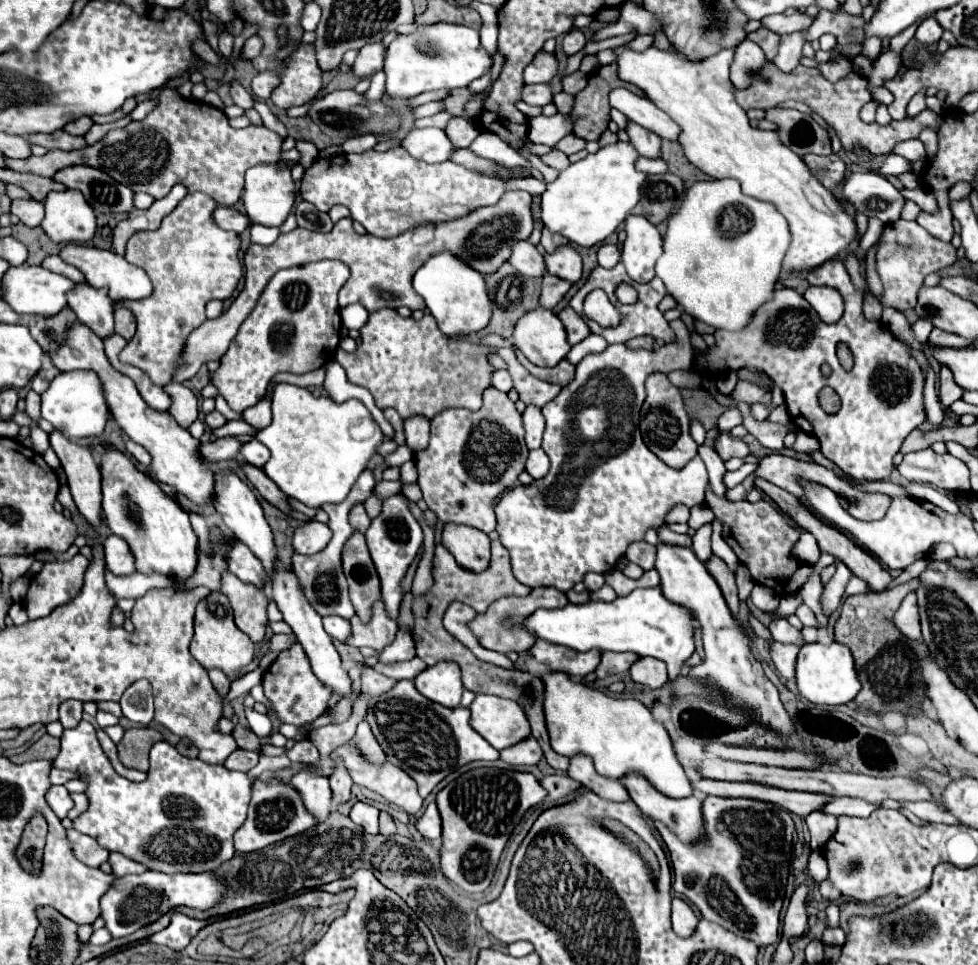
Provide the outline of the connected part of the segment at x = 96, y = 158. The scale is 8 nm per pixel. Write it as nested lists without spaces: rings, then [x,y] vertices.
[[[164,87],[160,93],[160,103],[154,107],[154,111],[144,121],[132,121],[124,129],[114,129],[102,141],[98,141],[86,149],[80,149],[80,151],[52,149],[42,157],[34,157],[34,155],[30,155],[26,159],[4,157],[4,161],[6,161],[6,167],[10,167],[12,171],[34,173],[40,177],[52,177],[60,167],[84,163],[84,165],[92,165],[96,169],[106,171],[108,175],[112,175],[112,179],[124,183],[134,193],[144,191],[144,193],[152,195],[154,199],[162,199],[172,189],[172,185],[182,183],[188,187],[188,193],[202,191],[202,193],[208,193],[218,205],[234,205],[244,191],[244,173],[254,165],[278,163],[280,147],[282,147],[282,137],[276,135],[274,131],[270,131],[268,127],[250,125],[246,129],[232,129],[228,125],[228,117],[220,109],[210,107],[210,105],[206,107],[202,101],[182,99],[172,89]]]

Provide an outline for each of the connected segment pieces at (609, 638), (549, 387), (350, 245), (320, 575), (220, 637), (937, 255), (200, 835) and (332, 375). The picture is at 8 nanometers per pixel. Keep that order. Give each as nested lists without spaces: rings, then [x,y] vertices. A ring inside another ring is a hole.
[[[660,587],[652,589],[634,589],[626,597],[616,597],[612,603],[606,601],[588,601],[588,603],[568,603],[566,607],[560,609],[538,609],[532,615],[528,615],[522,623],[518,623],[524,631],[534,635],[536,639],[544,639],[548,643],[564,645],[576,651],[632,651],[636,655],[650,655],[656,659],[662,659],[668,665],[668,679],[676,679],[680,673],[680,667],[684,661],[694,653],[694,641],[692,641],[692,631],[694,631],[694,619],[684,607],[674,607],[662,593]]]
[[[498,349],[498,355],[506,361],[512,381],[514,381],[514,389],[520,393],[520,399],[526,405],[544,407],[550,399],[554,399],[560,393],[560,389],[562,389],[560,385],[538,381],[534,375],[528,375],[528,371],[518,363],[512,349]]]
[[[508,191],[496,205],[480,207],[470,215],[466,215],[464,219],[442,223],[440,227],[422,227],[420,231],[406,231],[404,235],[392,239],[380,239],[368,233],[358,235],[352,229],[350,217],[344,217],[334,225],[330,233],[314,233],[296,227],[294,231],[280,233],[280,237],[272,245],[252,243],[244,255],[244,265],[246,265],[244,289],[238,293],[238,297],[234,299],[234,303],[226,313],[222,313],[218,319],[208,319],[196,331],[192,331],[184,347],[186,353],[184,367],[182,371],[176,371],[176,381],[182,383],[186,379],[192,379],[200,369],[200,365],[208,361],[220,361],[220,357],[236,337],[238,327],[242,325],[246,315],[254,309],[266,283],[280,269],[320,259],[340,259],[354,273],[354,281],[348,281],[340,291],[340,307],[346,307],[350,303],[360,303],[362,307],[366,307],[368,313],[374,313],[384,307],[390,309],[408,307],[414,311],[414,309],[424,309],[424,299],[420,299],[420,295],[416,295],[412,287],[412,275],[416,273],[420,263],[426,263],[438,251],[450,249],[482,275],[490,275],[508,259],[512,243],[528,239],[530,233],[532,233],[530,195],[524,195],[524,191]]]
[[[364,471],[364,475],[360,475],[360,479],[356,481],[356,487],[352,487],[350,495],[338,503],[338,505],[332,505],[332,503],[326,503],[322,509],[330,515],[330,529],[334,529],[334,535],[330,539],[330,543],[326,545],[326,549],[322,549],[320,553],[316,555],[294,555],[292,557],[292,571],[294,575],[298,577],[298,583],[300,583],[300,589],[304,591],[308,603],[316,609],[318,615],[322,617],[328,617],[328,615],[340,615],[344,619],[350,619],[354,615],[354,607],[348,599],[348,585],[346,585],[346,577],[342,573],[342,567],[340,567],[340,551],[342,551],[342,545],[344,541],[352,535],[352,527],[348,523],[348,511],[352,509],[352,505],[360,503],[360,501],[366,501],[366,497],[372,493],[374,489],[374,477],[372,477],[372,471]]]
[[[212,591],[196,607],[196,615],[194,615],[194,639],[190,643],[190,653],[206,669],[214,669],[214,667],[222,669],[224,675],[230,681],[238,679],[242,667],[250,665],[254,661],[254,657],[256,657],[252,639],[234,625],[234,617],[232,617],[232,609],[228,607],[228,599],[220,591]]]
[[[898,219],[896,223],[886,225],[880,235],[878,253],[876,253],[876,269],[884,283],[884,295],[916,295],[926,275],[952,265],[956,259],[958,255],[952,243],[944,243],[932,237],[916,221]],[[904,247],[908,247],[908,251],[904,251]]]
[[[80,721],[78,727],[66,729],[60,739],[62,751],[52,761],[52,765],[56,769],[78,773],[78,777],[86,783],[86,797],[90,801],[88,809],[72,821],[74,829],[94,837],[104,849],[118,851],[124,857],[134,859],[160,873],[204,873],[232,859],[232,835],[244,823],[250,803],[250,779],[246,777],[246,773],[184,757],[168,741],[158,741],[150,749],[150,769],[146,781],[134,783],[114,771],[110,759],[96,739],[96,729],[92,727],[92,723]]]
[[[332,361],[332,363],[328,365],[328,369],[326,369],[326,379],[324,379],[324,385],[322,385],[322,387],[324,387],[326,393],[328,393],[334,401],[338,401],[338,403],[348,401],[348,399],[360,399],[360,401],[372,411],[372,417],[378,421],[378,425],[380,425],[380,429],[384,431],[384,435],[386,435],[388,439],[394,437],[392,425],[382,417],[382,409],[376,407],[370,391],[364,389],[364,387],[358,387],[358,385],[350,383],[348,377],[346,377],[346,373],[344,373],[344,369],[340,367],[340,363]]]

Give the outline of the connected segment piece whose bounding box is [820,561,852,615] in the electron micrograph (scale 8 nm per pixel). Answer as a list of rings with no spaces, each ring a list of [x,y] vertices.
[[[836,561],[836,573],[824,585],[822,595],[820,595],[820,607],[822,607],[824,615],[830,615],[840,605],[840,599],[844,595],[844,587],[846,587],[846,583],[848,583],[850,577],[852,577],[852,573],[848,573],[848,567],[844,563]]]

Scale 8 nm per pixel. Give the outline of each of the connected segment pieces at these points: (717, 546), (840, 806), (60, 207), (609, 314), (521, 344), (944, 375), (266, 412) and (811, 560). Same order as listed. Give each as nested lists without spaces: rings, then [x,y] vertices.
[[[714,519],[712,527],[714,527],[714,533],[712,533],[712,551],[714,551],[714,555],[718,555],[720,559],[724,559],[728,563],[730,571],[736,571],[738,557],[732,551],[732,547],[722,539],[722,523],[718,519]]]
[[[830,799],[822,811],[828,815],[856,815],[856,817],[868,817],[874,809],[878,809],[878,803],[864,803],[860,799]]]
[[[66,189],[60,193],[50,191],[46,197],[46,217],[40,223],[40,227],[54,243],[86,243],[92,239],[96,231],[94,209],[88,205],[84,195],[80,195],[80,191],[72,191],[72,189]]]
[[[600,289],[588,293],[588,297],[584,299],[584,313],[598,325],[616,325],[620,321],[620,313],[612,307],[606,293]]]
[[[546,307],[526,311],[518,319],[512,343],[538,367],[554,367],[570,349],[560,319]]]
[[[942,367],[940,371],[940,403],[944,407],[950,407],[954,401],[958,401],[962,397],[962,387],[956,385],[952,371],[948,367]]]
[[[275,385],[271,387],[271,395],[264,397],[260,403],[256,403],[254,407],[250,407],[248,411],[242,413],[243,420],[256,427],[259,431],[267,427],[272,420],[272,410],[271,410],[271,401],[272,401],[272,392],[275,388]]]
[[[802,531],[802,533],[800,533],[800,539],[794,543],[794,555],[796,555],[800,561],[804,561],[804,563],[814,565],[814,563],[818,561],[818,557],[820,557],[820,549],[818,549],[818,545],[816,545],[814,535]]]

